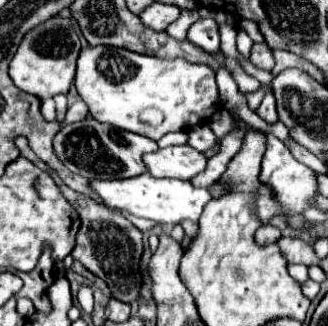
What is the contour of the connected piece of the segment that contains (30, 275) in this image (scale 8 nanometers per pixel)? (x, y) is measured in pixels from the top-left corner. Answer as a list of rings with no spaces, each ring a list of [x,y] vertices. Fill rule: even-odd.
[[[44,252],[38,260],[38,266],[32,272],[26,272],[26,274],[16,272],[16,276],[20,276],[24,280],[24,286],[22,286],[20,294],[16,294],[16,296],[32,298],[36,310],[48,310],[50,308],[50,300],[46,298],[46,290],[54,282],[54,276],[50,274],[50,266],[54,266],[54,262],[50,260],[50,252]]]

